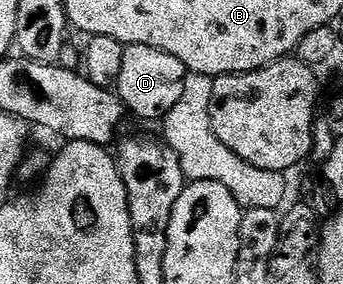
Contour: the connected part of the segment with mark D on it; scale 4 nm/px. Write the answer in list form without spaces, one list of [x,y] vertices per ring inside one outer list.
[[[145,44],[124,46],[117,93],[130,113],[132,110],[139,118],[162,120],[177,105],[177,100],[181,100],[181,91],[185,88],[188,73],[187,66],[181,64],[177,56],[169,56],[169,52],[161,52]]]

